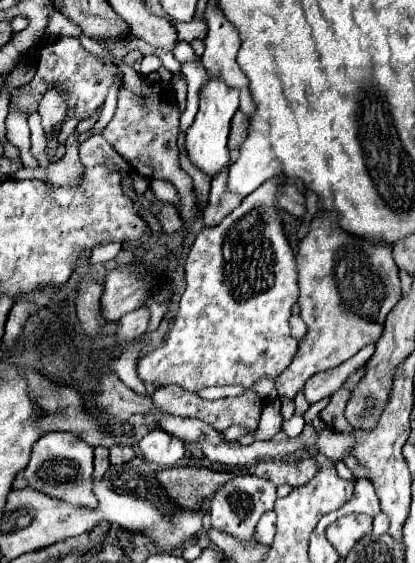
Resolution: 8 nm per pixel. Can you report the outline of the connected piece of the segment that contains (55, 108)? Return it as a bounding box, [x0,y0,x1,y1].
[39,87,67,135]

